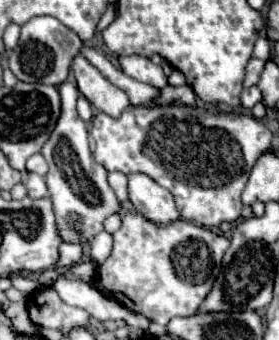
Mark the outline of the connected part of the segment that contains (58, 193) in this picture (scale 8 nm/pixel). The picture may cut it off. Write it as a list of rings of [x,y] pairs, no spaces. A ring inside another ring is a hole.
[[[63,82],[59,86],[59,96],[61,96],[61,116],[49,136],[49,140],[45,142],[41,154],[45,156],[47,164],[49,164],[49,172],[47,172],[47,188],[53,200],[53,210],[55,210],[55,218],[59,224],[59,234],[63,236],[63,240],[67,242],[87,242],[91,240],[95,234],[99,234],[103,230],[103,220],[115,212],[119,212],[119,200],[115,196],[115,192],[111,190],[109,182],[107,182],[107,170],[97,164],[93,160],[93,154],[89,150],[89,134],[85,128],[85,122],[79,118],[77,114],[77,84],[73,82]],[[71,212],[81,214],[81,236],[77,236],[69,226],[67,226],[67,216]]]

